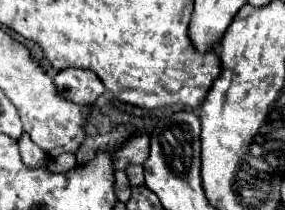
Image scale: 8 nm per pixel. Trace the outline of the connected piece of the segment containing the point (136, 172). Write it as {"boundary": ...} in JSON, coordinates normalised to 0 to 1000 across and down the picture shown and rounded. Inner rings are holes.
{"boundary":[[[449,786],[442,795],[442,833],[456,852],[456,881],[498,881],[505,871],[505,852],[498,852],[505,795],[498,786]]]}

